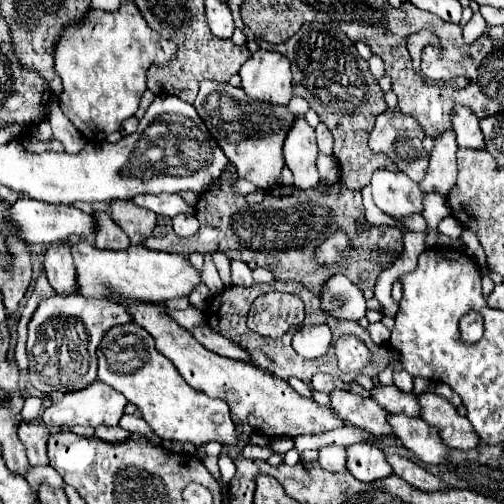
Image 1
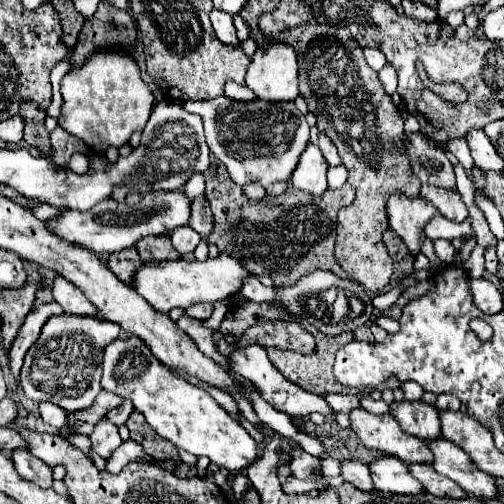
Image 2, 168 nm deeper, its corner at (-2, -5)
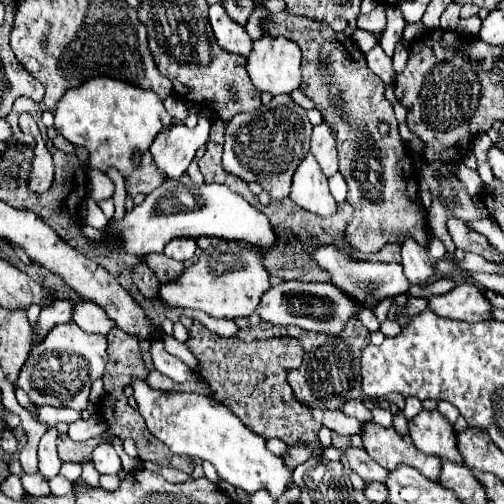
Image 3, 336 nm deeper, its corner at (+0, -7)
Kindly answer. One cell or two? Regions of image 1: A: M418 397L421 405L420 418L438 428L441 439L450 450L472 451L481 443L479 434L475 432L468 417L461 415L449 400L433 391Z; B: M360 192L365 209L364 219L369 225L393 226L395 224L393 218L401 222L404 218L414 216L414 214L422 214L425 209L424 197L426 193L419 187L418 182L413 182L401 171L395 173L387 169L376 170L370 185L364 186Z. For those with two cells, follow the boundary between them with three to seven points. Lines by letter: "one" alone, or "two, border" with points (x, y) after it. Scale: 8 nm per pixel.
A: one
B: two, border (370, 185), (372, 200), (392, 218)

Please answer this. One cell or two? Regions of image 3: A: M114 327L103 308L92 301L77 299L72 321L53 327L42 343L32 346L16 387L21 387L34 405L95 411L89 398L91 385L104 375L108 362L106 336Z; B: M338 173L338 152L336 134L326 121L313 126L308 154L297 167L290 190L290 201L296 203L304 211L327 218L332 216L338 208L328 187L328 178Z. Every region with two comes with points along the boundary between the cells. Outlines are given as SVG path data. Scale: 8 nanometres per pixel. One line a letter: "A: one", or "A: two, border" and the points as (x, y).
A: two, border (72, 321), (87, 332), (105, 336)
B: two, border (308, 152), (314, 156), (319, 168), (328, 177)

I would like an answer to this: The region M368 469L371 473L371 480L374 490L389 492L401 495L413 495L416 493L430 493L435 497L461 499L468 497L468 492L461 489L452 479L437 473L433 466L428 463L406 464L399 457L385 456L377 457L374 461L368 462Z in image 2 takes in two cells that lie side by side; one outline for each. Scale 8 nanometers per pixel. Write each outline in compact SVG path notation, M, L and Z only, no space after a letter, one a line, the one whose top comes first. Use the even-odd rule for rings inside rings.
M377 457L368 462L374 490L401 495L413 495L424 492L420 481L413 478L407 464L399 457Z
M428 463L407 464L413 478L421 482L424 492L440 498L461 499L468 497L468 492L461 489L452 479L437 473Z

